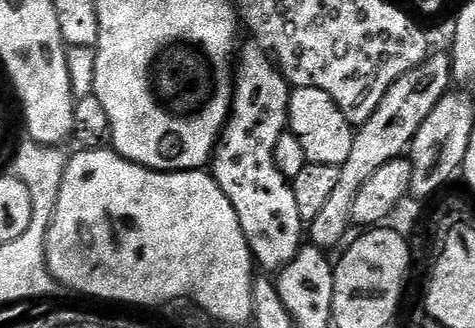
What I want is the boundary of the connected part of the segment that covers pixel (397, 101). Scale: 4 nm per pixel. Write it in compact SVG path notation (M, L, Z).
M432 51L425 61L406 71L406 75L393 83L386 95L382 95L378 111L374 111L374 115L370 115L370 119L366 119L366 123L353 132L354 147L350 147L346 163L339 165L338 183L334 186L329 201L322 206L322 211L318 211L318 215L314 215L314 219L307 226L306 233L311 244L317 249L332 251L347 235L352 225L354 199L358 197L362 183L366 183L366 179L370 179L370 175L374 175L378 167L386 167L386 163L403 158L409 152L414 135L418 135L418 127L426 123L426 115L430 115L434 107L438 107L444 94L453 85L451 56L447 52Z

